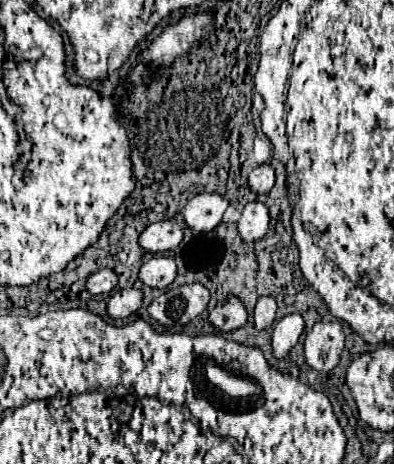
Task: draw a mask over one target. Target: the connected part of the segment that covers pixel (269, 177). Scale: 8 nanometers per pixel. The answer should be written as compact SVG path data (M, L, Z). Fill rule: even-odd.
M261 164L249 174L249 186L255 194L265 194L275 184L275 170L271 164Z

